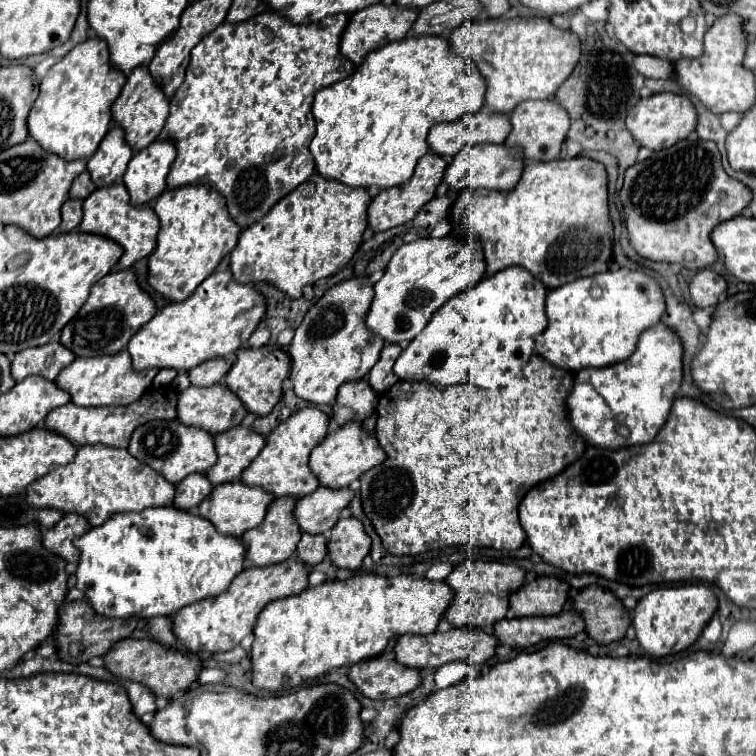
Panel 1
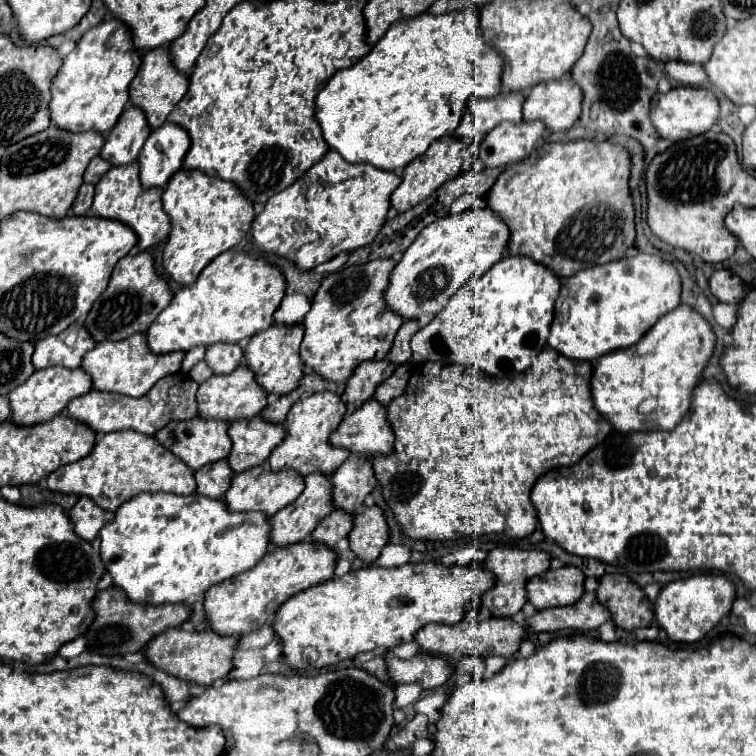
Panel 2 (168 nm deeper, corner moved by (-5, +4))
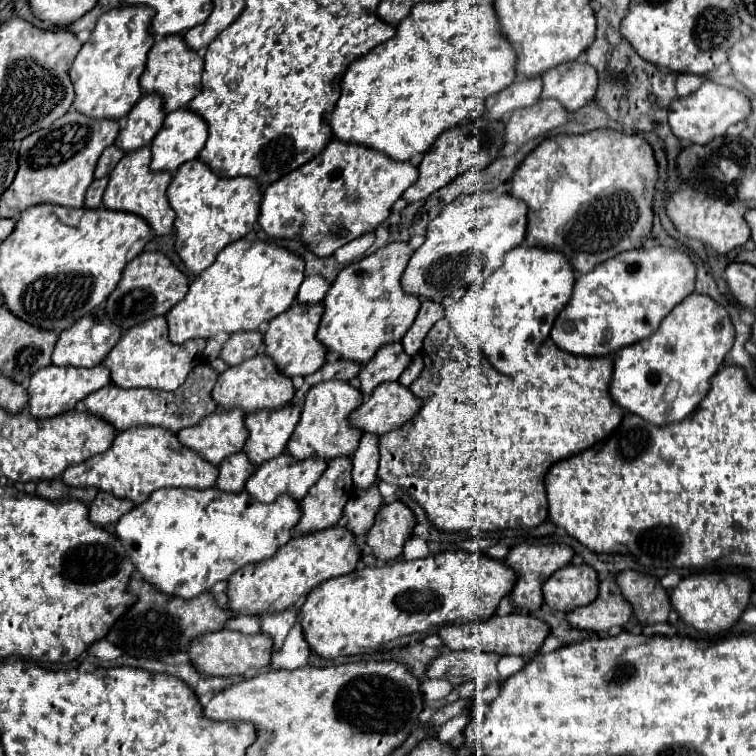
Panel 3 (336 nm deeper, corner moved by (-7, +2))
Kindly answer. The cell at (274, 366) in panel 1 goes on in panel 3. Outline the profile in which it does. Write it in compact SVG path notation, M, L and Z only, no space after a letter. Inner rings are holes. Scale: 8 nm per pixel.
M323 303L293 305L287 311L283 311L283 315L277 315L269 323L269 327L265 331L265 353L269 357L273 357L273 361L285 375L305 377L323 367L327 351L323 351L323 343L319 343L319 339L315 339L315 331L319 329L321 315L323 315Z

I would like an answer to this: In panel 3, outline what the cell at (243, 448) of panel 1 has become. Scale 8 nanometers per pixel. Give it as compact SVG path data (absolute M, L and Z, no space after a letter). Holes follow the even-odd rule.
M289 405L283 409L257 411L247 415L245 425L249 437L245 441L243 451L255 465L269 461L281 455L287 447L287 441L299 421L301 405Z

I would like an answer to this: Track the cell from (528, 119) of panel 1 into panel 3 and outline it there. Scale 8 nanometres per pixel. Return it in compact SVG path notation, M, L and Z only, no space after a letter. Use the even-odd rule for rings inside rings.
M571 61L553 67L543 75L541 99L553 97L561 101L569 111L593 101L597 91L597 71L585 61Z

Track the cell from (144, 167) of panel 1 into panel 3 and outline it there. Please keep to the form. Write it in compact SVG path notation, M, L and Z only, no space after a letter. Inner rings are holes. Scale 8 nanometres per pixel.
M187 107L167 115L161 131L151 141L151 169L175 171L185 161L197 159L207 141L207 123Z

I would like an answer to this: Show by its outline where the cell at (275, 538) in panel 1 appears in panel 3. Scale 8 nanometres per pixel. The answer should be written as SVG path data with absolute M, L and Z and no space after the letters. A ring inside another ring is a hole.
M331 459L327 471L321 479L309 489L309 493L301 499L301 519L297 523L297 533L313 533L337 525L343 517L343 507L353 493L353 479L351 479L351 459Z

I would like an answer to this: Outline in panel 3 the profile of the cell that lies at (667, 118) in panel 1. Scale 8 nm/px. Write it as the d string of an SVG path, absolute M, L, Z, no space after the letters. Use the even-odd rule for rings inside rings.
M705 81L695 93L687 97L679 97L671 103L669 125L671 125L671 131L679 139L689 141L689 143L707 145L711 139L721 137L731 125L747 119L749 115L751 115L751 101L747 99L745 93L717 85L713 81Z

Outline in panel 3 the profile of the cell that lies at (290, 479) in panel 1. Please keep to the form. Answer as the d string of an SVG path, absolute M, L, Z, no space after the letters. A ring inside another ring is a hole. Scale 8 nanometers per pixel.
M333 379L333 381L321 381L315 387L309 389L303 405L303 413L299 419L299 425L295 427L287 451L295 459L307 459L307 457L323 457L323 459L333 459L347 455L351 457L355 447L359 445L361 431L349 425L349 413L357 409L363 403L363 393L353 387L349 381Z

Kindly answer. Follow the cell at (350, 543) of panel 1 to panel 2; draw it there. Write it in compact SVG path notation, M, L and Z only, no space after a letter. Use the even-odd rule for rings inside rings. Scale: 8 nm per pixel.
M365 507L353 515L353 529L349 533L349 549L367 565L371 565L389 541L385 515L379 507Z

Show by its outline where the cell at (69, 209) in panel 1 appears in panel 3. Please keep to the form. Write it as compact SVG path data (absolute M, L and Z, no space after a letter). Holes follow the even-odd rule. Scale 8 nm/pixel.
M103 177L103 179L95 179L91 183L91 187L87 189L87 195L85 195L85 207L89 209L95 209L95 207L101 207L101 197L103 197L103 191L109 183L109 177Z

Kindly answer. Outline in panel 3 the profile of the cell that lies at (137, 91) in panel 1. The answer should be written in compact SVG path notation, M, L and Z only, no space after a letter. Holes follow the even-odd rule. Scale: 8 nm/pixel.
M181 35L161 37L147 55L147 67L141 75L141 87L147 93L159 93L165 99L165 111L175 111L185 107L199 91L201 91L201 73L203 73L203 57L197 51L191 51L187 43L183 43Z

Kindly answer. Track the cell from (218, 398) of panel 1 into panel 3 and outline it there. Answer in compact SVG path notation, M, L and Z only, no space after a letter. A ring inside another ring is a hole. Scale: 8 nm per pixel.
M259 353L239 365L229 367L225 373L221 373L213 389L213 399L217 401L219 407L223 409L239 407L239 409L245 409L247 413L255 413L261 409L281 409L289 405L293 397L295 397L293 379L283 375L279 367L275 367L275 361L265 353Z

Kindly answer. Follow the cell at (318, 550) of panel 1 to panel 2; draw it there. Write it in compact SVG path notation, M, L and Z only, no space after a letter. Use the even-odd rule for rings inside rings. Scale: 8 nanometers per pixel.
M333 511L311 533L311 541L323 543L325 547L335 547L339 539L349 535L349 531L351 531L351 515L343 511Z

